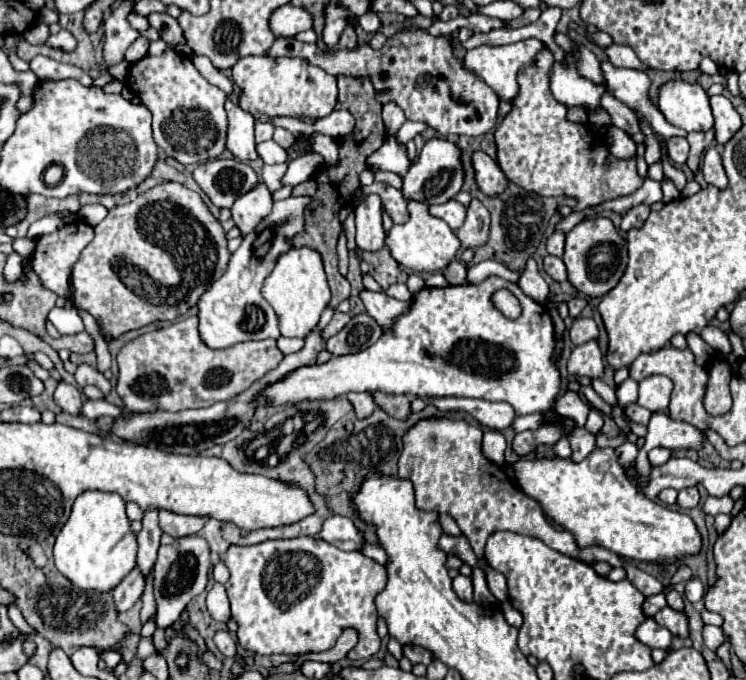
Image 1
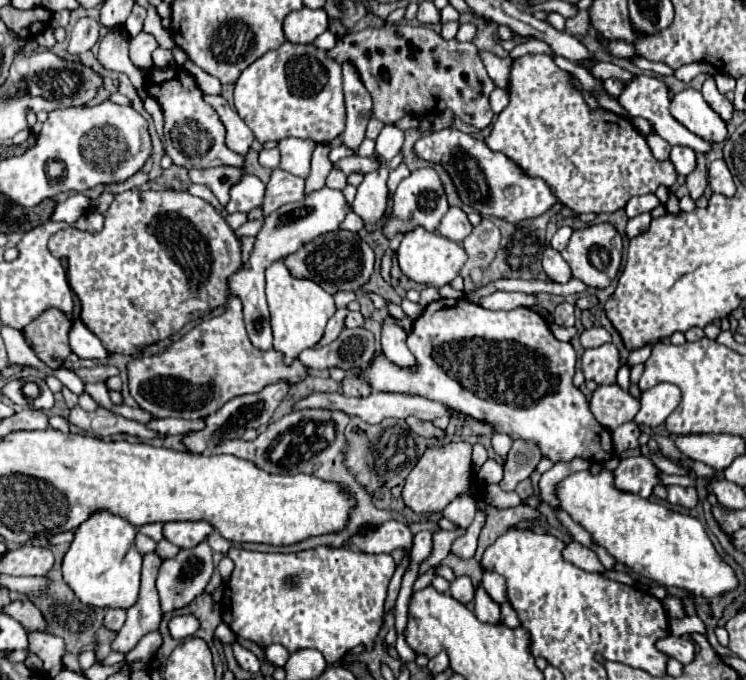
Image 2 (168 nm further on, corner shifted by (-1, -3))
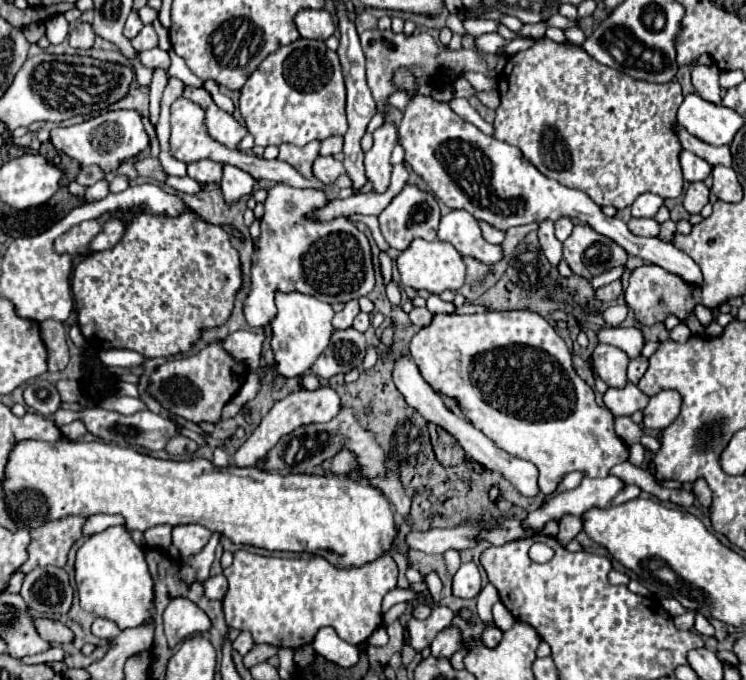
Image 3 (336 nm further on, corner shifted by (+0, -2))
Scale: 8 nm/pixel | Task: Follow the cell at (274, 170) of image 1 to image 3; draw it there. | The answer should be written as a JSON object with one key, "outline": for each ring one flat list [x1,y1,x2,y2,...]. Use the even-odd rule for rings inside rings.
{"outline":[[283,183,269,189,261,235,253,239,249,295,243,303,243,315,251,327,267,327,275,319,277,291,297,291,333,305,359,299,373,289,375,277,367,237,347,217,331,221,315,219,313,211,327,203,329,199,323,191,295,189]]}

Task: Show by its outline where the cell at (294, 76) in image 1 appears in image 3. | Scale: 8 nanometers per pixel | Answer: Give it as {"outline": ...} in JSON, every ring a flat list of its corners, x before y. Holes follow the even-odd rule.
{"outline":[[299,39,299,41,291,43,289,47,277,49,247,79,245,87,241,89,239,109,247,123,247,131,255,139,255,145,261,145,261,147,281,145,281,143,291,143,291,145,303,147,313,139,323,141,331,135,345,135,349,123,347,123,347,115,345,115,343,69,341,69,337,53,327,49,325,41,311,41,311,39]]}

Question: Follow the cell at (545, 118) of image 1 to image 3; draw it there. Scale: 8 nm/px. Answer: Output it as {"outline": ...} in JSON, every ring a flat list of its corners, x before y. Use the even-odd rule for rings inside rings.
{"outline":[[539,37,527,51,509,57,503,73,497,77,501,105,495,115,495,137,515,145,549,179,565,187,585,191,597,205,629,207,639,195,655,193,663,199,683,193,683,173,679,153,683,151,675,133,677,109,683,103,681,85,641,83,623,71,597,63,573,43,555,43]]}

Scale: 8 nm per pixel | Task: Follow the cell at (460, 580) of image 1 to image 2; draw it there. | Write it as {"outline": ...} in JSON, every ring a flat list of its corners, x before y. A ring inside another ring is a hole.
{"outline":[[458,576,450,586,450,596,454,596,458,602,468,604,474,598,474,584,468,576]]}

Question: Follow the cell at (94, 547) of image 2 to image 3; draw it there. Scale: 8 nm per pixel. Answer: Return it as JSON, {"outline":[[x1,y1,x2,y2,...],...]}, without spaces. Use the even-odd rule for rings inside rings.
{"outline":[[125,525,109,527,83,543,77,551,75,581,81,607,117,623,119,629,145,625,153,617,153,577,145,563,143,549,133,543]]}

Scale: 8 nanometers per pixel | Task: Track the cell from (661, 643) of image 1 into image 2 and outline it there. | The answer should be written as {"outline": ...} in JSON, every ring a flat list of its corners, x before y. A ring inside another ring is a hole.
{"outline":[[668,634,666,638,660,638,656,642,656,648,664,652,670,658,676,658,682,664,688,664,694,658,694,642,684,636,672,636]]}

